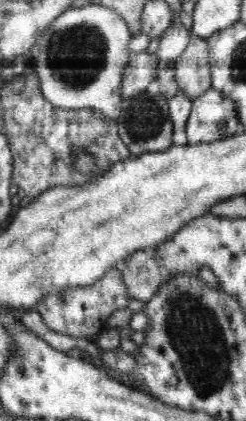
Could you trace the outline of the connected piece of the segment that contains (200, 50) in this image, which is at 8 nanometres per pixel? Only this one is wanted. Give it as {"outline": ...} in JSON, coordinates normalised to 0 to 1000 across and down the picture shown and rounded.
{"outline":[[[776,81],[768,105],[707,154],[728,214],[780,242],[866,211],[841,95]]]}

